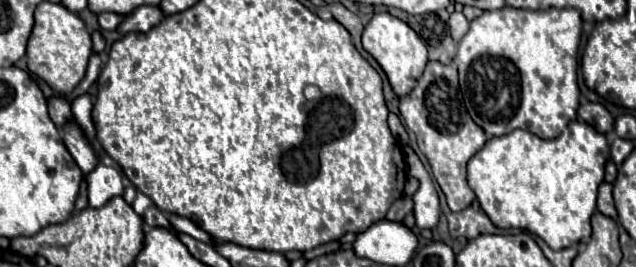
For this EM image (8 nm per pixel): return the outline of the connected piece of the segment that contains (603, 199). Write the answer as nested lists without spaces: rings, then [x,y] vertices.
[[[605,181],[605,183],[599,185],[597,209],[599,209],[603,215],[607,215],[607,217],[617,219],[617,211],[615,211],[615,205],[613,205],[613,195],[611,195],[611,191],[613,191],[613,185],[611,185],[611,183]]]

